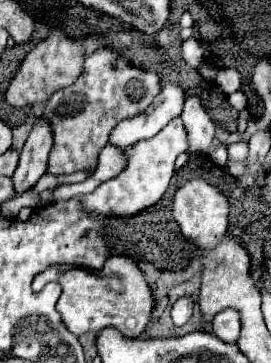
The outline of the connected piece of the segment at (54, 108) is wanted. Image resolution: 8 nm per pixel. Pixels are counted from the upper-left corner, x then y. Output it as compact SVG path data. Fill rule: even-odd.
M95 50L85 58L83 72L79 74L77 82L57 90L45 106L43 116L53 122L51 128L55 136L55 144L49 156L49 172L71 174L93 166L101 148L107 144L113 126L123 118L141 114L153 102L159 90L161 82L157 74L133 68L125 58L117 56L115 50Z

